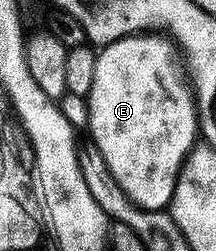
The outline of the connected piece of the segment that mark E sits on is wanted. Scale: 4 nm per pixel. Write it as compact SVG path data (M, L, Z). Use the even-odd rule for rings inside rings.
M131 36L101 47L97 51L96 76L92 76L92 88L86 98L89 141L100 148L100 156L104 156L104 164L108 164L116 184L120 184L120 188L124 188L124 192L140 208L159 212L169 207L178 171L196 145L194 134L196 138L199 133L193 101L177 102L162 83L162 70L154 54L166 54L169 50L172 50L171 43L162 36Z

